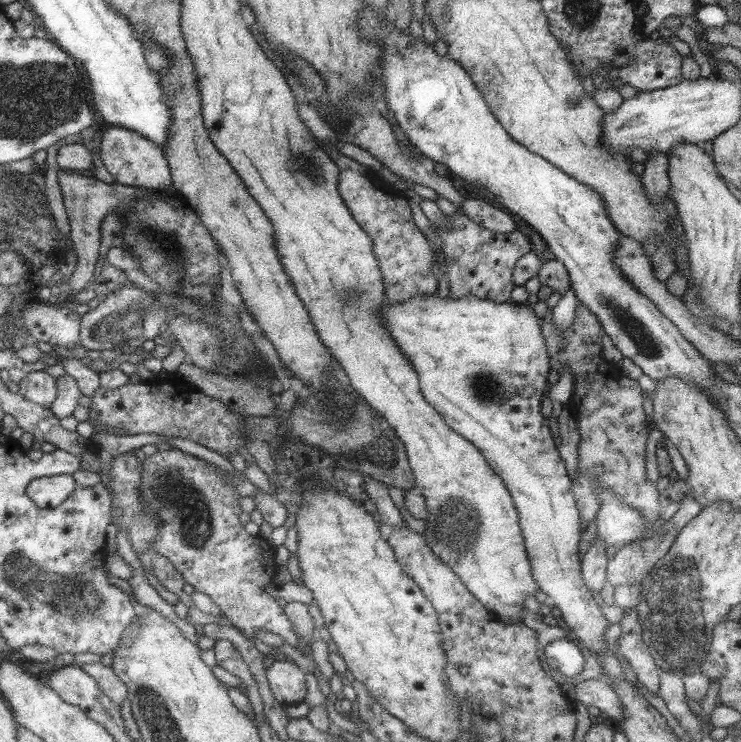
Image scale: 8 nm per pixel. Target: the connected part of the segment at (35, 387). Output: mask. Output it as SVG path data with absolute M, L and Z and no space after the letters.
M42 370L27 373L17 385L21 396L46 409L58 396L54 378Z

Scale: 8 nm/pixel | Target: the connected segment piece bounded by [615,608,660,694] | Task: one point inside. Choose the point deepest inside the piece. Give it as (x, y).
(629, 644)

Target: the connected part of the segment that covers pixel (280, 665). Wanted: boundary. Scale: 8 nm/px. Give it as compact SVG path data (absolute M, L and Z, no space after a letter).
M279 657L266 668L265 679L273 699L279 704L291 706L303 703L305 680L297 665L281 660Z

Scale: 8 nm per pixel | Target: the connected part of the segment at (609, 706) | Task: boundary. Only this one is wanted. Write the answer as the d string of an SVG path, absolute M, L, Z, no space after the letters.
M587 679L574 684L573 691L579 703L599 709L603 716L613 719L615 724L622 718L622 703L606 680Z

